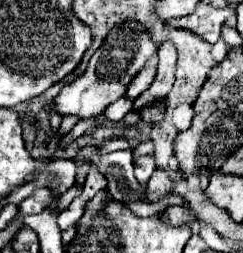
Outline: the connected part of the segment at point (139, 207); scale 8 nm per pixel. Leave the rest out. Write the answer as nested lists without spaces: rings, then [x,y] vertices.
[[[167,194],[156,202],[131,201],[125,204],[135,215],[139,217],[150,217],[164,211],[169,205],[181,205],[181,201],[183,201],[181,195],[169,196]]]

